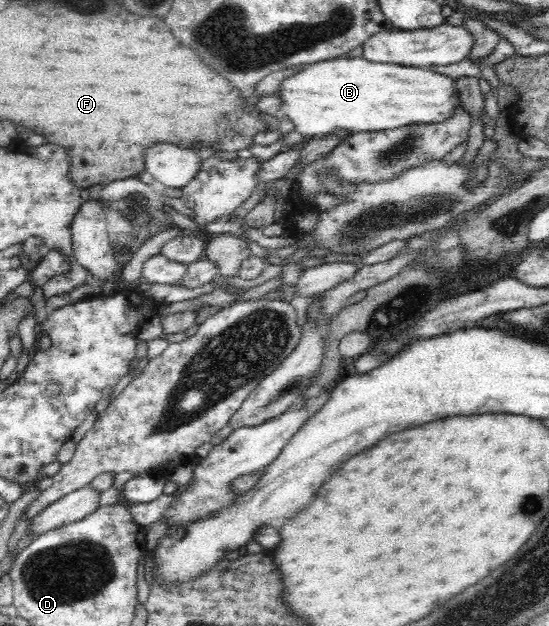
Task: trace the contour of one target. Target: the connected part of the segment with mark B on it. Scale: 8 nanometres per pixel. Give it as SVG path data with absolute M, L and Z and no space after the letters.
M340 56L302 66L296 73L285 77L274 93L280 98L277 116L288 119L291 129L301 133L306 140L336 130L384 131L410 123L438 123L446 119L454 105L459 103L455 81L445 75L428 68L372 63L362 56Z

